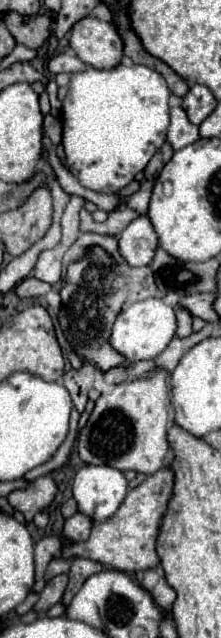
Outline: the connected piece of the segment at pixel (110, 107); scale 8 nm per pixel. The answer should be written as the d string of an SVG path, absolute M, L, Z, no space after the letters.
M119 64L109 70L85 68L89 72L73 72L69 80L69 90L63 100L63 150L65 150L65 164L69 166L71 174L89 190L115 194L119 188L127 186L137 172L141 172L151 156L161 148L165 142L167 126L169 126L169 88L165 78L143 66L133 64L125 66Z

